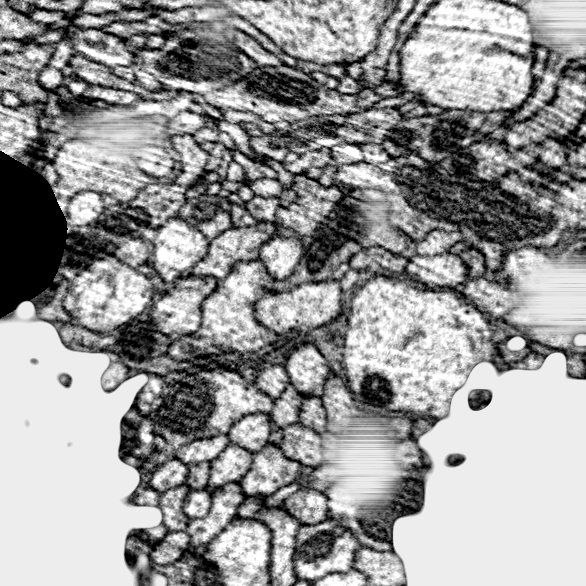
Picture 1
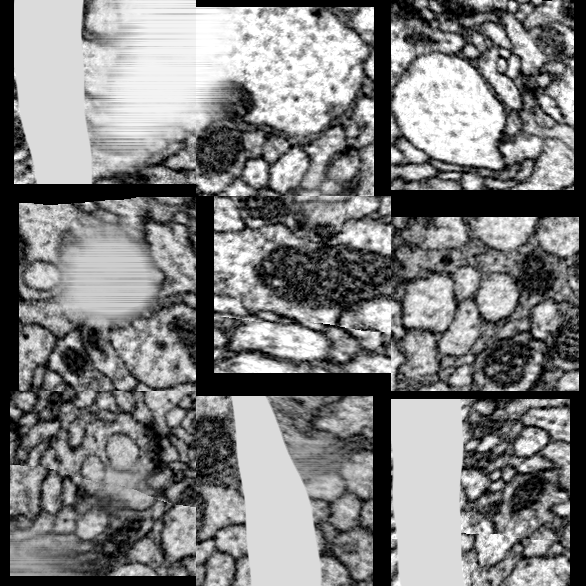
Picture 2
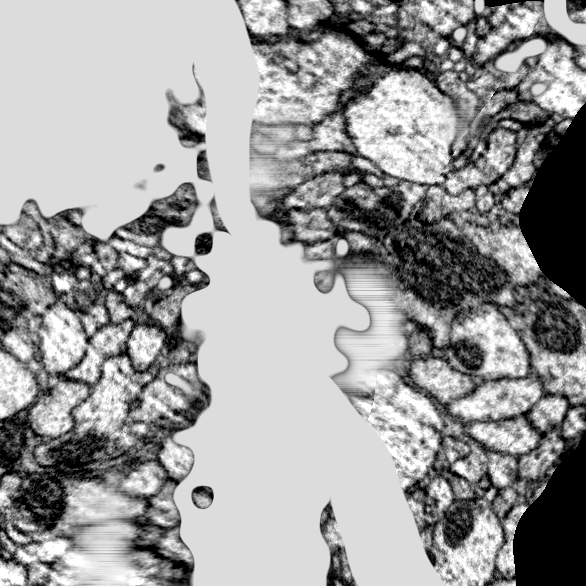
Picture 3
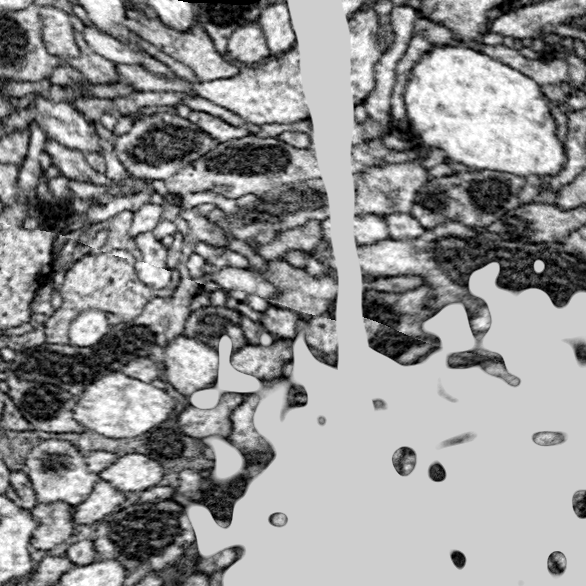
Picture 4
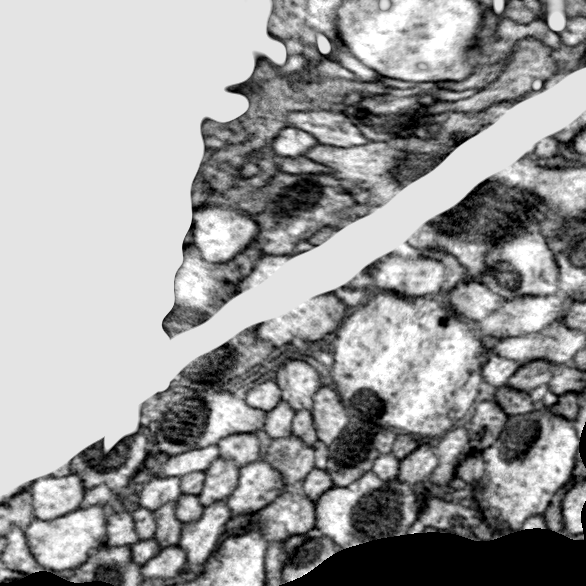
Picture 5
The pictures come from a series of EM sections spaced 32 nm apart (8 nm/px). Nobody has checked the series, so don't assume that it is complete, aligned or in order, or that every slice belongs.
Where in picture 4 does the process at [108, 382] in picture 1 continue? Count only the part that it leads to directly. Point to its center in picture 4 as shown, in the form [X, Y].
[133, 472]

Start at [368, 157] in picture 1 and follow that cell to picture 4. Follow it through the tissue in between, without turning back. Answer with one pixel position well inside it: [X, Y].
[403, 227]

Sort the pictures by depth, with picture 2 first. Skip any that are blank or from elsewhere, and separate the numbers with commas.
2, 5, 3, 1, 4

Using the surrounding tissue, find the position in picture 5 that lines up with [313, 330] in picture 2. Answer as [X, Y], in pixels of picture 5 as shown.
[431, 260]

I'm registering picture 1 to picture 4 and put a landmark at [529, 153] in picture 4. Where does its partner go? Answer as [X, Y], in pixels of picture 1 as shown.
[500, 88]

